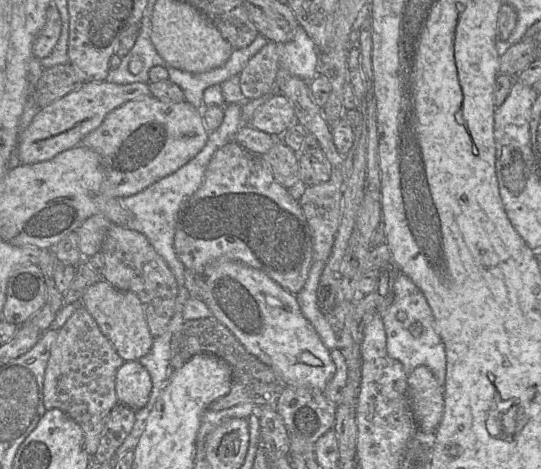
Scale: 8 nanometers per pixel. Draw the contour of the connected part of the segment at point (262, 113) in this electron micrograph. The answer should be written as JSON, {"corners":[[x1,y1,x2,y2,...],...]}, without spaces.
{"corners":[[280,92,271,94,252,115,250,125,274,137,281,135,291,126,297,124,293,107]]}

